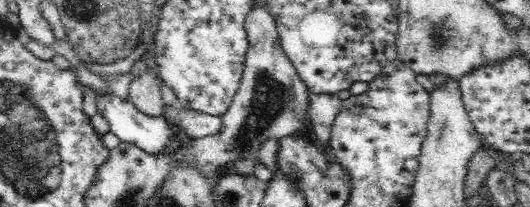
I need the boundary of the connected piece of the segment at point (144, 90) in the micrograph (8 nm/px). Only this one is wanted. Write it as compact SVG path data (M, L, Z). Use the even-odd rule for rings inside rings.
M152 64L145 74L133 79L129 89L129 101L149 117L163 116L165 107L161 95L161 79L156 72Z

